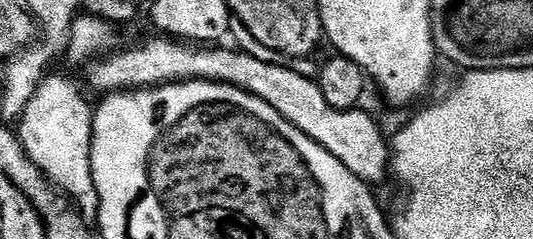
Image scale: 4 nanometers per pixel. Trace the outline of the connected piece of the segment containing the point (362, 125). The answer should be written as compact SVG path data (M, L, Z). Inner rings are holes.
M165 39L169 40L145 40L134 48L114 51L98 59L88 69L90 86L100 94L112 94L151 88L158 84L175 84L183 80L217 80L220 84L231 84L275 106L275 110L279 110L279 114L283 114L291 126L339 158L339 162L343 162L343 166L347 166L347 170L351 170L351 174L358 176L364 184L377 186L385 175L390 175L391 144L387 136L381 133L380 126L367 113L361 112L360 107L339 110L331 106L331 102L323 98L323 90L314 77L299 74L288 63L272 64L249 52L232 52L229 48L221 48L225 46L190 46L185 42L175 44L171 41L174 39Z

